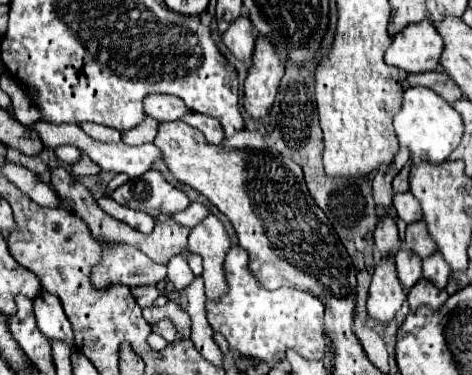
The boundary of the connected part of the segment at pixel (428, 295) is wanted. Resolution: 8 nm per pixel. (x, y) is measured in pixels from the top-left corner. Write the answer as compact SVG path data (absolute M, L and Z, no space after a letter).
M419 279L415 289L411 289L407 301L409 301L409 309L417 311L419 307L431 307L431 309L439 309L445 301L447 301L447 291L445 289L437 289L433 283Z

